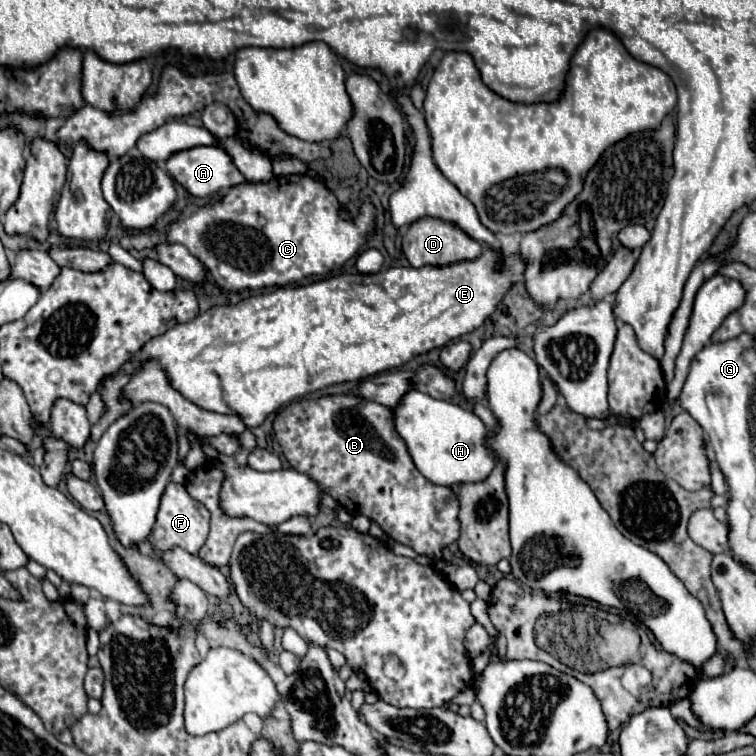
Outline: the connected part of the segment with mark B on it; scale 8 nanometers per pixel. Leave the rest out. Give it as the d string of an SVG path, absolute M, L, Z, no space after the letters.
M325 394L285 406L275 416L273 430L289 464L299 472L309 474L351 516L363 514L369 520L375 520L391 540L413 548L421 556L441 560L443 548L459 538L459 502L451 488L435 486L425 480L421 472L417 472L405 440L397 436L393 416L393 410L385 408L383 404L369 404L369 400L357 400L357 396Z

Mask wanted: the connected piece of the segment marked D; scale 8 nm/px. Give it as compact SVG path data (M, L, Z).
M421 218L415 224L407 228L407 234L403 236L403 254L407 256L409 264L413 268L423 266L449 266L457 262L477 260L483 252L483 244L471 240L463 230L459 230L455 224L437 220L437 218Z

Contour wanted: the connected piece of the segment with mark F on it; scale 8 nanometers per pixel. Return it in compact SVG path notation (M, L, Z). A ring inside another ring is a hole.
M169 482L163 496L161 496L161 506L157 512L157 522L151 530L153 534L147 536L147 540L151 542L151 546L159 552L169 552L169 548L185 548L185 552L197 556L197 552L201 550L201 544L205 544L207 536L209 536L209 510L193 500L183 484L175 484Z

